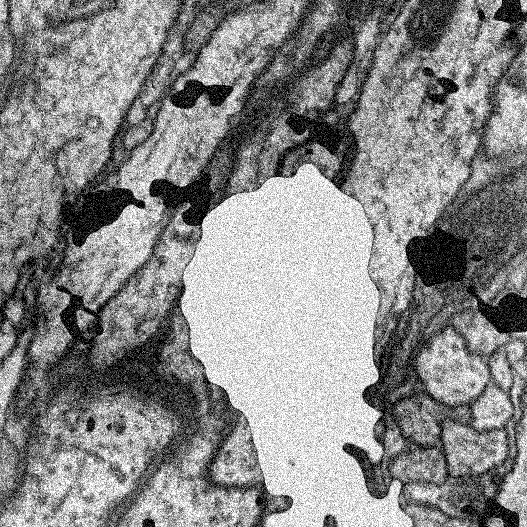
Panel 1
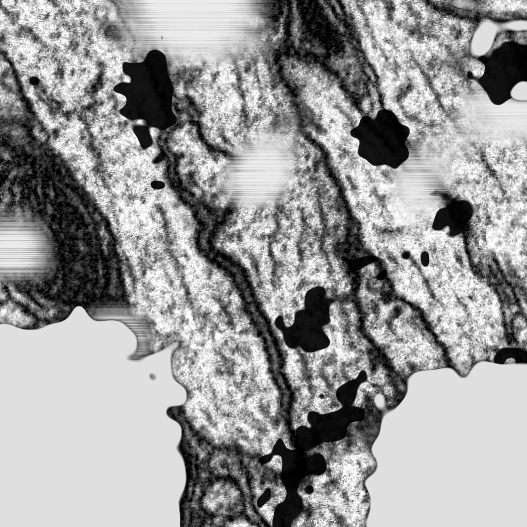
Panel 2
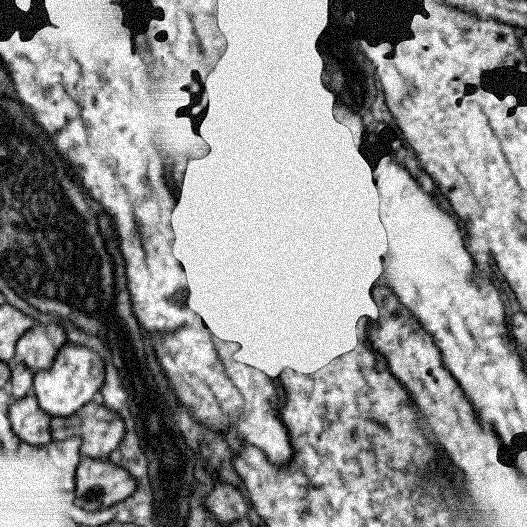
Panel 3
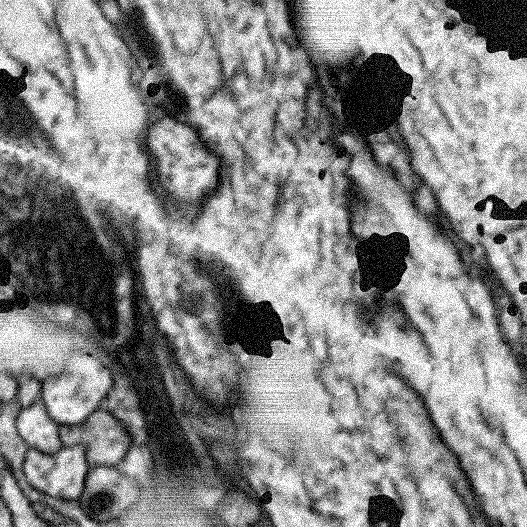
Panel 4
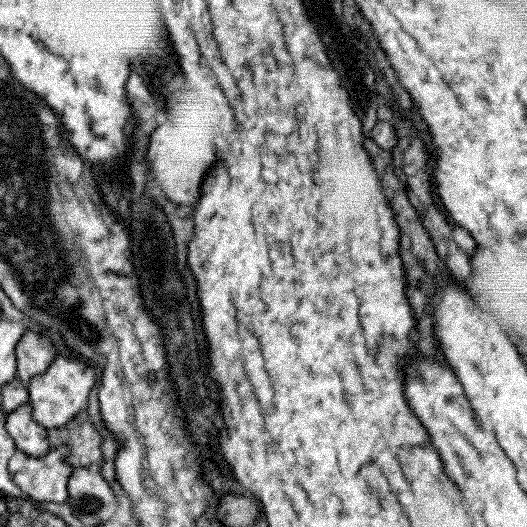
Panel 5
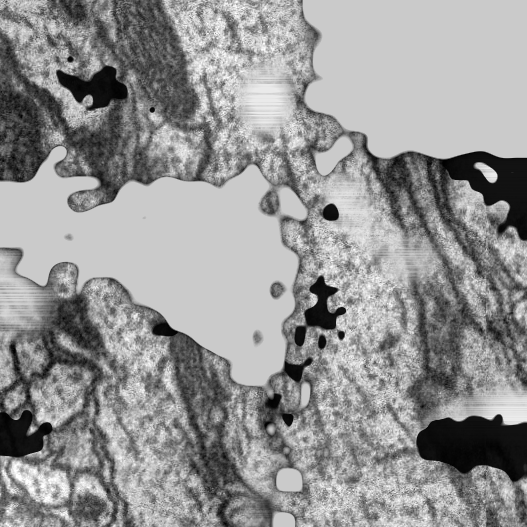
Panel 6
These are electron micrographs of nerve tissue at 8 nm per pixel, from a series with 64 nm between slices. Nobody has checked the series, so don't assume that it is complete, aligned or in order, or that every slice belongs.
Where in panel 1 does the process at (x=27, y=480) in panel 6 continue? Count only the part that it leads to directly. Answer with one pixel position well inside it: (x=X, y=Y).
(x=468, y=453)

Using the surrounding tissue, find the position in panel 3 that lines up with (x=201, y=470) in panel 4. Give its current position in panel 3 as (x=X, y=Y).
(x=191, y=466)

